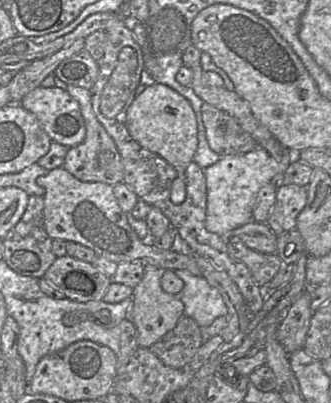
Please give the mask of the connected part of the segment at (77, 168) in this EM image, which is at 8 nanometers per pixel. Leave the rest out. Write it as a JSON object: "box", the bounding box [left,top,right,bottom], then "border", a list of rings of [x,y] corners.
{"box":[63,85,124,186],"border":[[[68,85],[66,91],[78,101],[84,118],[86,135],[84,140],[68,149],[63,168],[78,180],[83,182],[102,182],[114,186],[124,181],[124,171],[121,156],[113,139],[108,135],[103,125],[97,120],[91,105],[90,91]]]}

